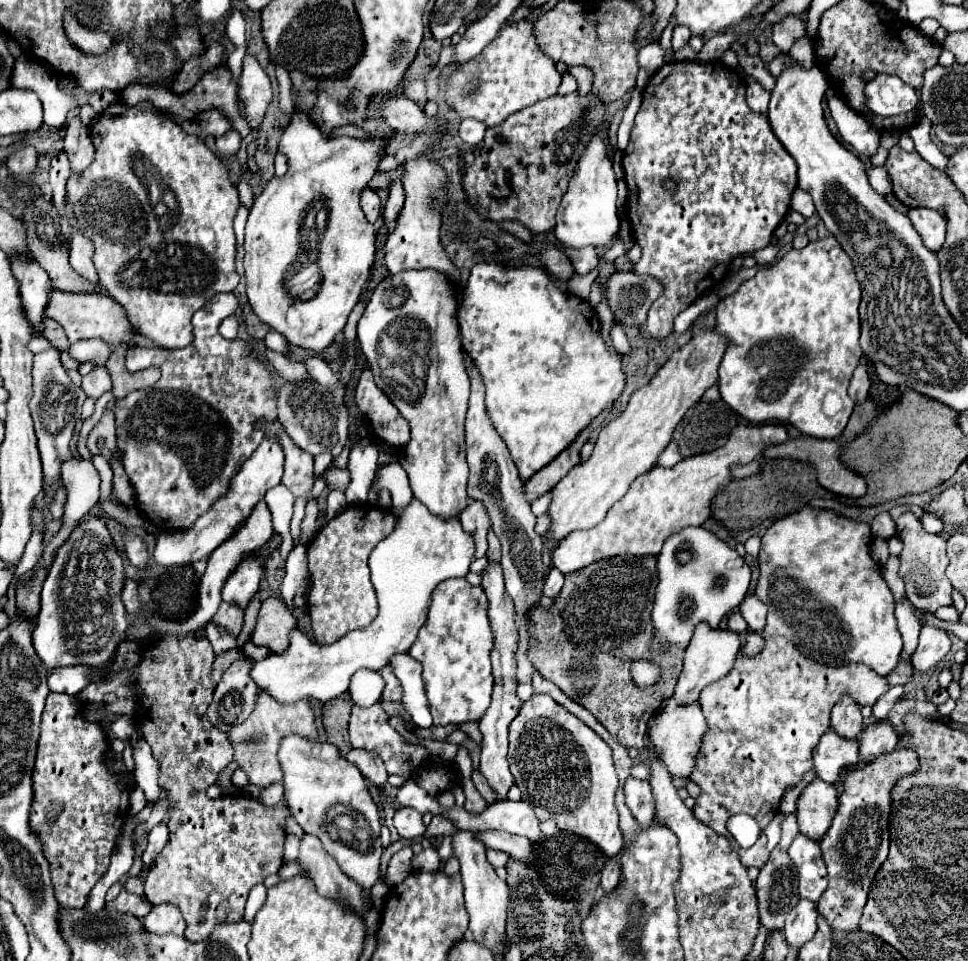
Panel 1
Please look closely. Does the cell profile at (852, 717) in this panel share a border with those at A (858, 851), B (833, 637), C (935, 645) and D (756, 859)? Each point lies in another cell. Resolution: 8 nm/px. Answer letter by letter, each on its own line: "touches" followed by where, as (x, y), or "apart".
A: apart
B: apart
C: apart
D: touches (838, 701)

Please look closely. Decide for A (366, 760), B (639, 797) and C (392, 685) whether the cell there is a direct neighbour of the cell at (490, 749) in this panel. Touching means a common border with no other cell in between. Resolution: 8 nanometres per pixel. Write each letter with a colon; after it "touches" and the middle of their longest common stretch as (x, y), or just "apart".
A: apart
B: apart
C: apart

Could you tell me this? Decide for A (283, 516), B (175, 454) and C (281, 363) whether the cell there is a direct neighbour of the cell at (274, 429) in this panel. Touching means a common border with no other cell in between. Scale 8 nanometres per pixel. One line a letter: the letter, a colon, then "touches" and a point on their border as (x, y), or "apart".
A: touches (288, 489)
B: touches (266, 420)
C: apart

